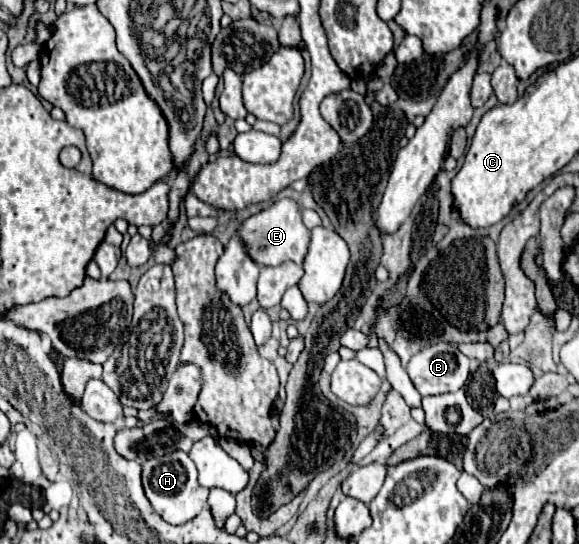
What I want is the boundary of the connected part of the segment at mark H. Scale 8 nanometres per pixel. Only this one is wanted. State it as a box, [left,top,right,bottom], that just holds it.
[142,451,208,525]

